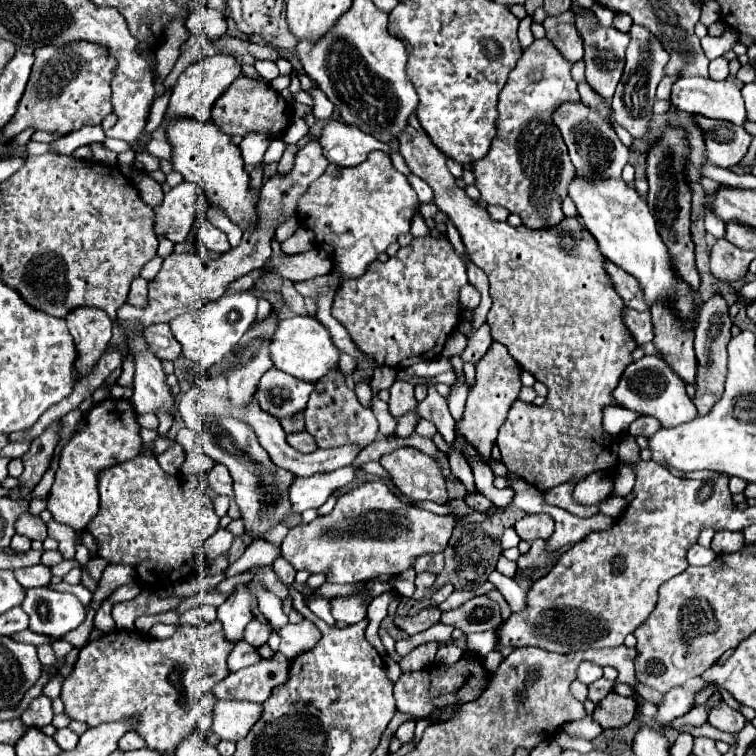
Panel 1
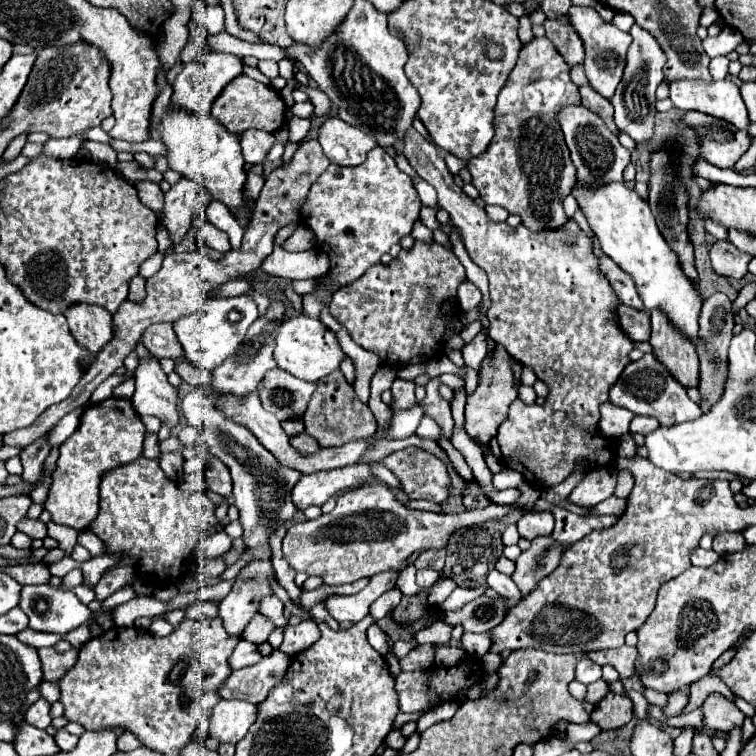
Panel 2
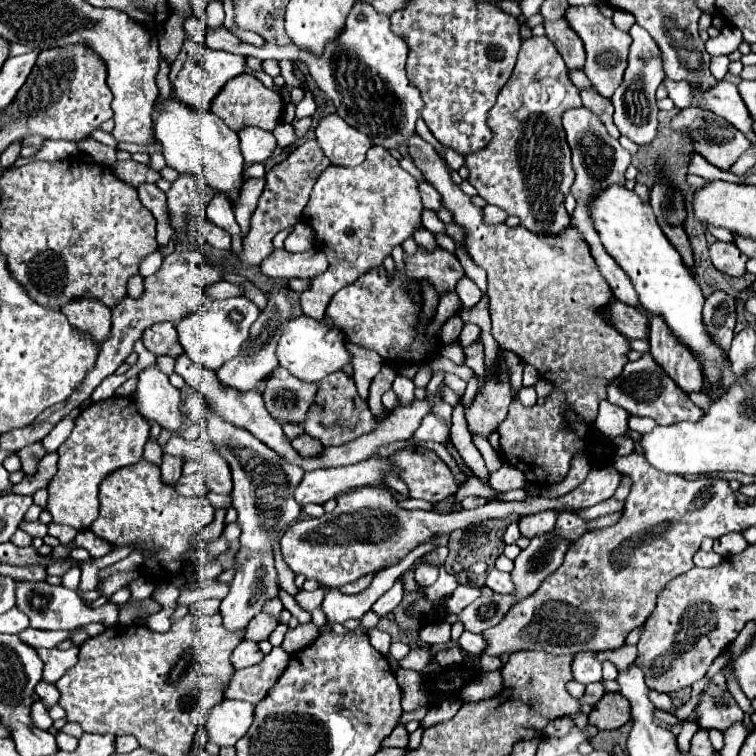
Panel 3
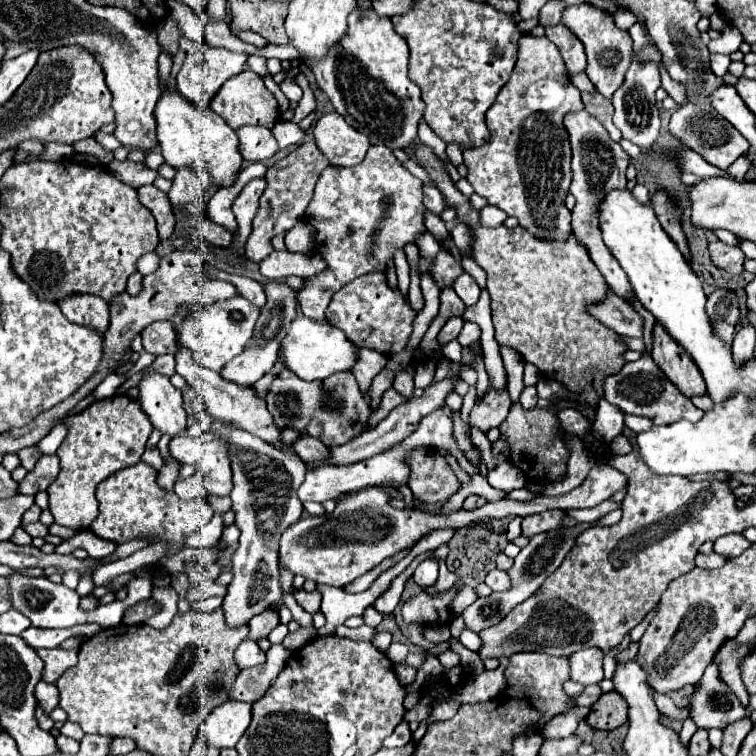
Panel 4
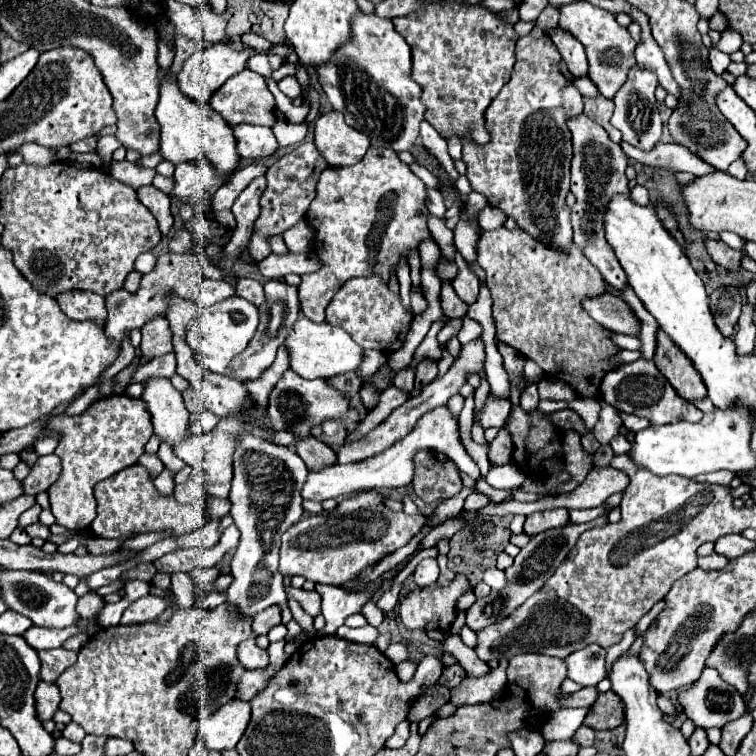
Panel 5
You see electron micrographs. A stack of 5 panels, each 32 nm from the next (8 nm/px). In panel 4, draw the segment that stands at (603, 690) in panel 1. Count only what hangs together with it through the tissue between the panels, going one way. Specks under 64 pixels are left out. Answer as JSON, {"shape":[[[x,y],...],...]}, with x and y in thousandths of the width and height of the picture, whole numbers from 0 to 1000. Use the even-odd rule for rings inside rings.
{"shape":[[[775,907],[762,923],[757,923],[757,929],[759,931],[765,931],[765,934],[783,934],[791,923],[794,923],[794,918],[796,918],[796,913],[794,913],[794,907]]]}

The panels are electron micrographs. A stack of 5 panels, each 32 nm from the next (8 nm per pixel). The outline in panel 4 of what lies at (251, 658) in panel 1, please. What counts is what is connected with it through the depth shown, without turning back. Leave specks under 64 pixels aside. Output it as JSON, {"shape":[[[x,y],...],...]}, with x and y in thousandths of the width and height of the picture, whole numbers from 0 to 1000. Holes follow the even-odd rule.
{"shape":[[[323,847],[323,849],[312,857],[310,873],[312,873],[312,878],[315,878],[317,884],[336,884],[336,881],[349,878],[352,862],[344,860],[336,847]]]}

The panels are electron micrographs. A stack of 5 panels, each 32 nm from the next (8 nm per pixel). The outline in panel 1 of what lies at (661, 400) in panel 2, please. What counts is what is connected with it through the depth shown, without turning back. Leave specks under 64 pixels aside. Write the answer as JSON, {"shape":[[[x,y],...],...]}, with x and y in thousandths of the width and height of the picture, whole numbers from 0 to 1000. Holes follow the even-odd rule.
{"shape":[[[852,471],[847,476],[836,479],[825,489],[825,495],[823,495],[817,511],[812,513],[810,524],[812,524],[815,534],[820,534],[831,542],[870,553],[878,566],[905,561],[905,558],[918,556],[923,550],[923,542],[921,542],[918,532],[907,521],[907,511],[889,492],[889,487],[878,476],[873,476],[873,471]]]}

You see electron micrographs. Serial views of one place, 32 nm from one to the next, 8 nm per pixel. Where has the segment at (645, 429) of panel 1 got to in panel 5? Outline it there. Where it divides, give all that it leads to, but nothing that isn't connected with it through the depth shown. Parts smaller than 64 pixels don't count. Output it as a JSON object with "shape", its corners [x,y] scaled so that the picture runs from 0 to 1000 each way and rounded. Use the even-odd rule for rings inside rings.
{"shape":[[[820,545],[820,553],[823,553],[823,561],[839,573],[854,566],[854,563],[860,563],[860,558],[857,558],[857,556],[841,553],[841,550],[836,550],[836,548],[823,548],[823,545]]]}

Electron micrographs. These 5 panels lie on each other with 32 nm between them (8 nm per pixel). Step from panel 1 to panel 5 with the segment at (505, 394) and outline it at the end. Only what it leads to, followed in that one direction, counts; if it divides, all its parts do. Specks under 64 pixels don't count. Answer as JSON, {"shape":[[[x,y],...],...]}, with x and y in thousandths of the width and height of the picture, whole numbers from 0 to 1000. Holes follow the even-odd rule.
{"shape":[[[646,524],[643,537],[635,545],[635,561],[640,566],[667,563],[672,550],[675,550],[675,529],[656,529],[656,526]]]}

